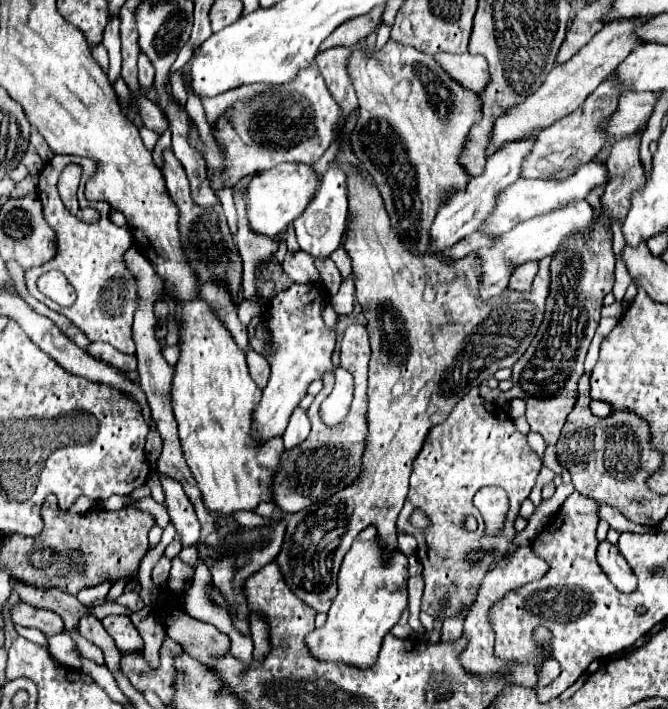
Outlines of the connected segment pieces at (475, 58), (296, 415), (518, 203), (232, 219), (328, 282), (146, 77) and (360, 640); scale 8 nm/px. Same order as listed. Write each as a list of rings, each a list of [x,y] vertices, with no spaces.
[[[440,53],[434,57],[448,75],[452,75],[458,83],[464,83],[464,87],[480,93],[490,81],[490,71],[488,63],[482,55],[470,55],[470,53],[460,53],[460,55],[450,55],[450,53]]]
[[[296,407],[292,417],[290,417],[290,423],[288,423],[288,427],[286,427],[284,435],[282,435],[284,449],[290,451],[290,449],[298,447],[308,437],[308,433],[310,433],[310,421],[306,417],[306,411]]]
[[[592,159],[592,161],[584,163],[582,167],[578,167],[576,173],[572,173],[566,179],[520,179],[512,187],[504,189],[500,193],[500,199],[496,199],[496,211],[492,211],[492,215],[482,223],[480,231],[484,231],[486,235],[492,235],[492,237],[498,237],[498,235],[510,231],[512,227],[516,227],[520,221],[526,221],[536,215],[544,215],[544,213],[550,213],[560,207],[586,199],[590,195],[590,191],[608,185],[610,179],[612,177],[610,177],[606,163],[600,159]]]
[[[220,187],[218,189],[218,199],[220,199],[222,207],[224,207],[230,229],[236,233],[236,207],[234,207],[234,201],[232,201],[232,189],[230,187]]]
[[[328,258],[325,261],[315,259],[315,266],[330,296],[334,296],[341,285],[341,274],[335,263]]]
[[[140,53],[140,59],[138,59],[138,73],[140,73],[140,87],[142,89],[152,89],[154,67],[152,67],[150,59],[144,53]]]
[[[374,525],[358,533],[350,551],[344,555],[338,573],[338,595],[328,611],[328,621],[306,639],[312,655],[324,661],[344,661],[354,667],[370,667],[376,661],[384,635],[408,607],[408,557],[400,549],[394,549],[390,555],[386,557],[386,547],[380,547]]]

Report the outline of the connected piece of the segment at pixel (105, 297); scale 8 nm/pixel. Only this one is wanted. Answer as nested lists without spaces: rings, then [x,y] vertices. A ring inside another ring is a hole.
[[[54,155],[54,159],[50,163],[46,163],[46,167],[40,173],[40,183],[38,183],[38,197],[42,199],[44,205],[44,217],[48,221],[48,225],[54,229],[56,233],[56,255],[52,261],[48,261],[44,265],[44,269],[58,269],[66,275],[66,279],[70,281],[70,285],[76,289],[76,303],[72,307],[58,307],[54,301],[45,299],[36,287],[38,277],[42,275],[42,267],[38,269],[30,269],[26,271],[26,285],[28,291],[40,299],[42,303],[46,303],[50,309],[66,315],[76,327],[80,327],[92,341],[104,341],[110,343],[112,347],[116,347],[122,353],[136,353],[136,343],[132,339],[132,319],[134,313],[140,305],[140,297],[138,297],[138,283],[134,273],[128,269],[126,265],[126,251],[133,244],[132,234],[126,227],[116,227],[110,221],[110,211],[112,205],[108,201],[98,201],[98,211],[100,211],[100,221],[96,225],[86,225],[82,221],[78,221],[62,203],[56,183],[58,177],[62,173],[62,169],[68,163],[80,163],[84,167],[82,177],[92,179],[92,175],[96,173],[96,163],[88,157],[76,157],[76,155]]]

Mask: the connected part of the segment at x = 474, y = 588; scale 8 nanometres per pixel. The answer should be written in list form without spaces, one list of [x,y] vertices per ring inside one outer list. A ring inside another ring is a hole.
[[[472,387],[460,401],[454,405],[448,419],[430,429],[418,457],[412,463],[410,475],[410,493],[406,503],[398,515],[398,531],[414,535],[418,541],[418,559],[424,565],[424,595],[422,595],[422,611],[428,615],[442,615],[442,603],[446,607],[446,619],[454,615],[466,617],[470,613],[472,603],[476,601],[482,577],[490,567],[506,561],[518,549],[514,543],[516,529],[514,519],[518,517],[522,501],[530,495],[536,475],[542,467],[540,457],[528,447],[526,435],[518,433],[510,415],[498,407],[488,405],[480,399],[478,387]],[[482,485],[500,485],[508,491],[510,511],[504,525],[502,537],[482,537],[484,521],[480,512],[473,505],[473,497]],[[414,507],[420,507],[432,519],[432,527],[422,535],[422,531],[414,529],[408,523],[408,517]],[[473,516],[478,521],[476,531],[468,531],[462,527],[466,517]],[[424,543],[424,557],[422,557]],[[476,549],[492,550],[480,561],[470,563],[466,555]]]

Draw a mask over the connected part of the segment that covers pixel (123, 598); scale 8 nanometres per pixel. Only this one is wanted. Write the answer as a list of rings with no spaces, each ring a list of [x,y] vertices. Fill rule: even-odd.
[[[124,591],[118,597],[117,602],[120,605],[124,605],[124,607],[128,607],[130,611],[140,611],[144,607],[144,601],[142,601],[142,597],[136,591]]]

